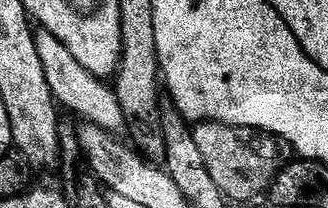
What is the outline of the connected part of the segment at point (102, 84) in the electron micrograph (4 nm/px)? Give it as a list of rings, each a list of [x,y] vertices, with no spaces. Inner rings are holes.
[[[40,29],[35,35],[36,48],[39,53],[40,63],[43,64],[43,72],[46,73],[48,87],[52,90],[52,96],[65,109],[73,114],[79,114],[88,123],[103,128],[110,132],[121,132],[126,129],[123,108],[119,108],[117,91],[108,81],[97,78],[75,56],[66,54],[63,44],[51,36],[46,30]]]

